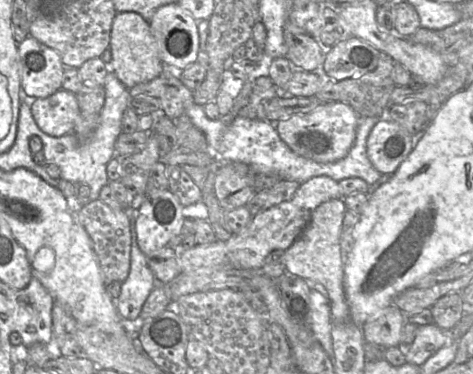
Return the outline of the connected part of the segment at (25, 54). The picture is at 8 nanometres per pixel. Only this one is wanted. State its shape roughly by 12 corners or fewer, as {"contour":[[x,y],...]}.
{"contour":[[30,35],[18,44],[29,98],[62,89],[59,54]]}

